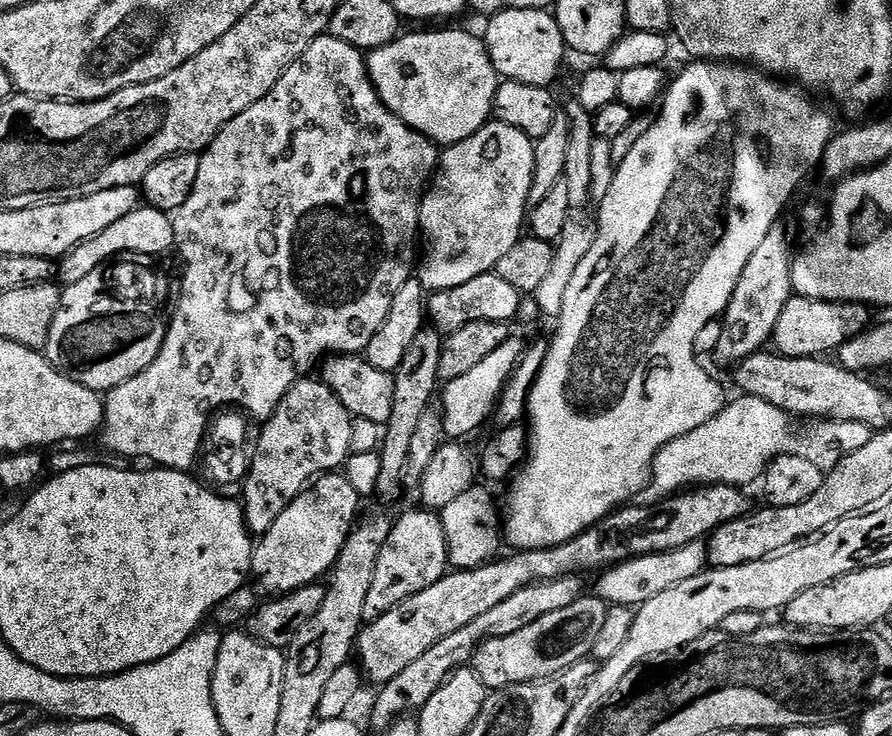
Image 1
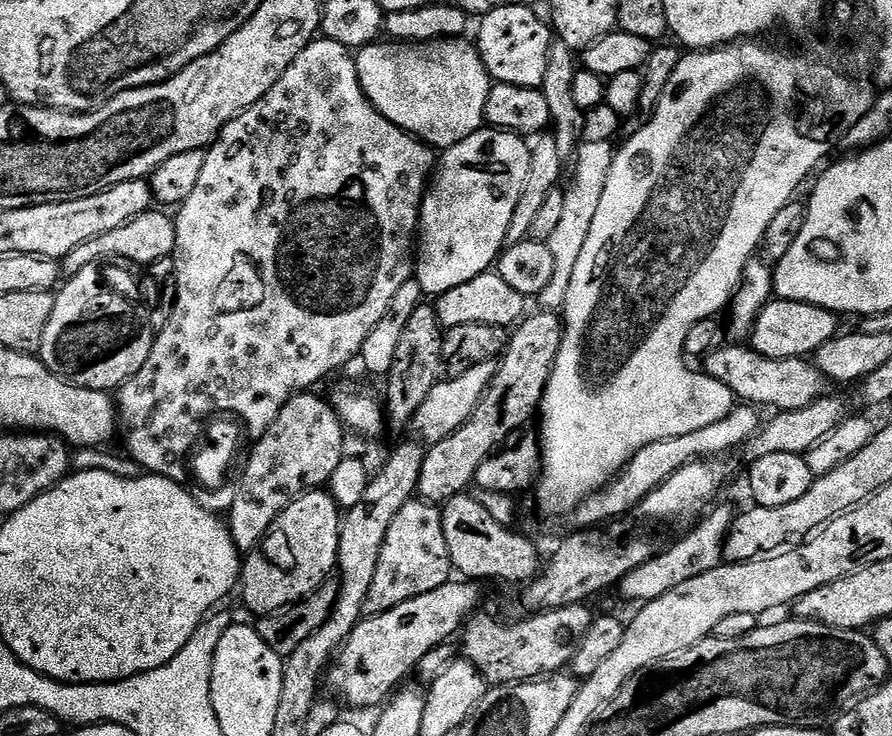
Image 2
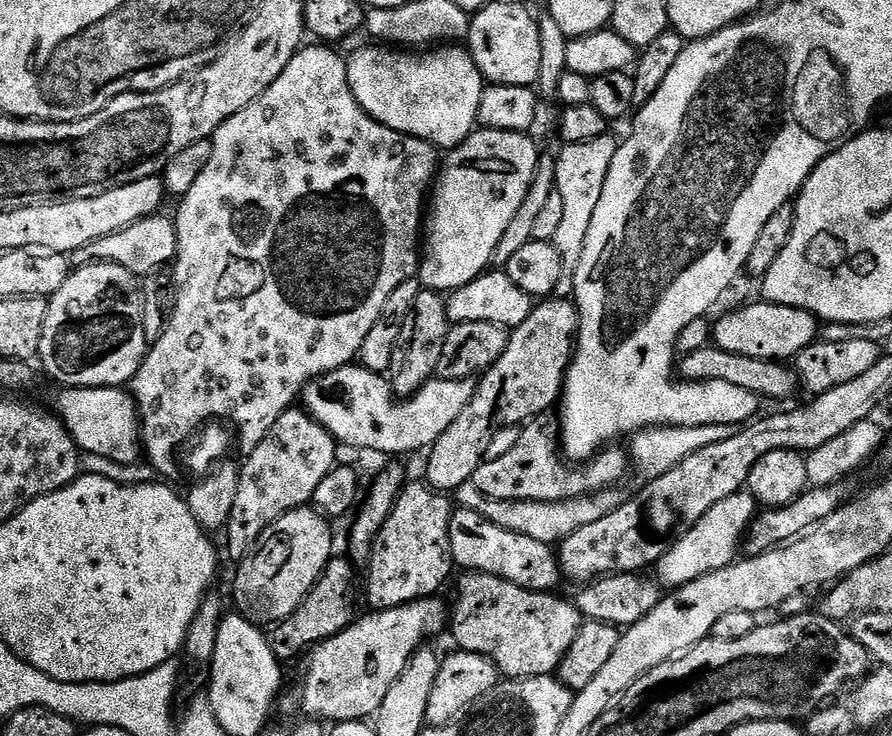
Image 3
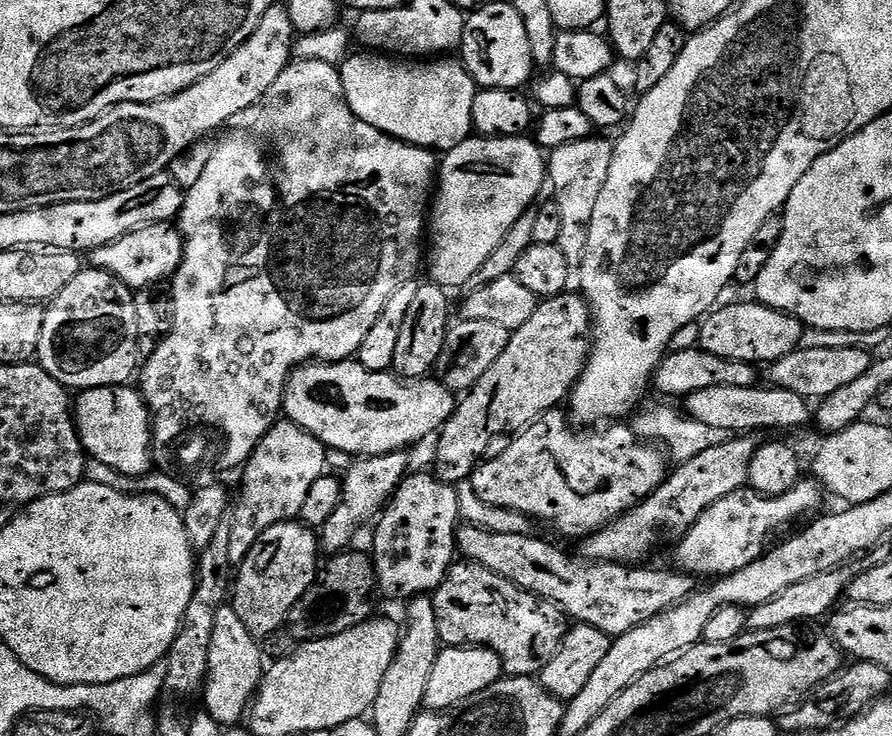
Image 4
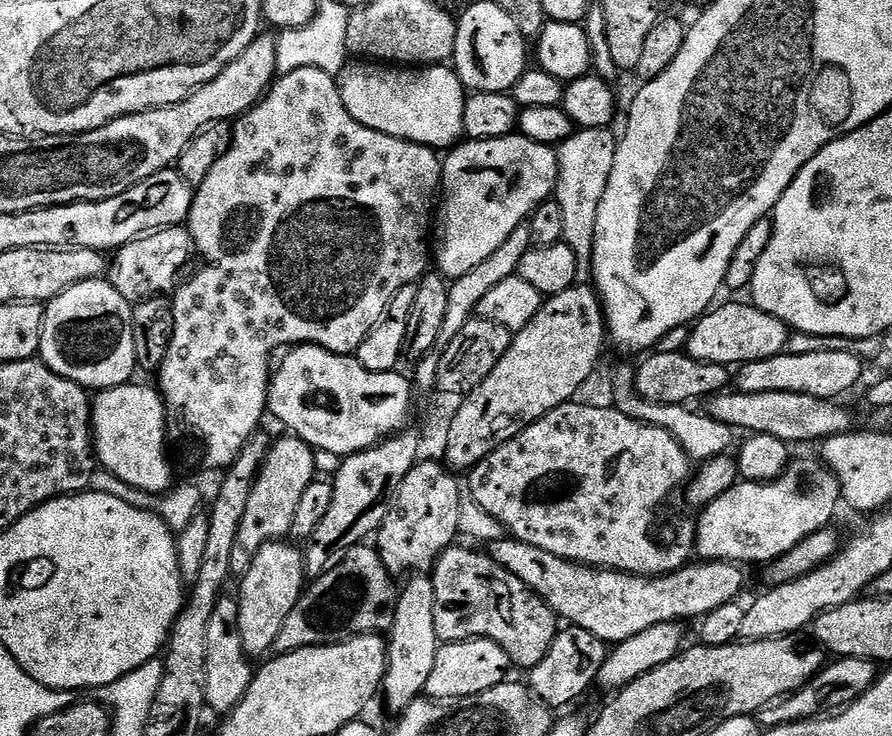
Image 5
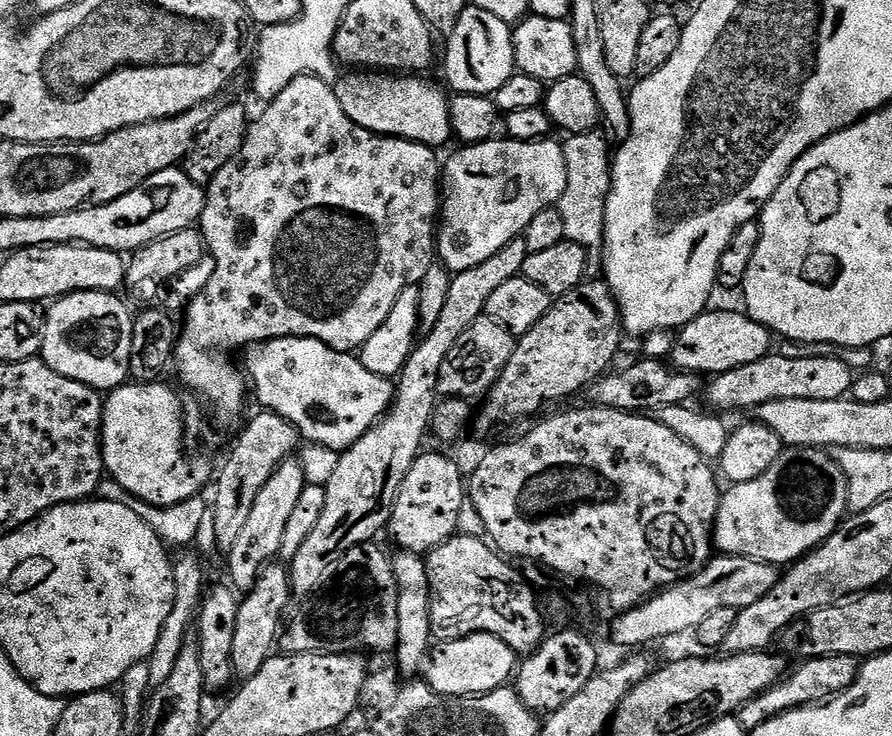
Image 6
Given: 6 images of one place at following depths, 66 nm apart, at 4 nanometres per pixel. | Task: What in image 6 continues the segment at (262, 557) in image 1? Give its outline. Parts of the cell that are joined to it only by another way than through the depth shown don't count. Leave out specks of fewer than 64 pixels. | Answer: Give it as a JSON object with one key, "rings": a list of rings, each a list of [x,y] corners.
{"rings":[[[273,562],[260,571],[260,577],[254,582],[254,586],[240,600],[238,622],[234,626],[232,671],[237,677],[247,678],[258,674],[258,670],[262,670],[268,657],[273,655],[275,648],[272,647],[277,647],[278,637],[282,632],[282,621],[285,619],[284,611],[288,608],[288,599],[293,599],[293,596],[290,572],[283,563]]]}

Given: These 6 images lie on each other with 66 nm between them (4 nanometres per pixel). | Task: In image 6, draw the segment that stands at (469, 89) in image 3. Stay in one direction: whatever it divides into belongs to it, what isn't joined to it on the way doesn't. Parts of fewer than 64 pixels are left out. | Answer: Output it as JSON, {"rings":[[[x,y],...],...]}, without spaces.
{"rings":[[[379,70],[349,73],[349,76],[341,75],[334,87],[342,110],[346,110],[346,118],[358,126],[380,136],[399,136],[401,140],[427,144],[433,150],[440,150],[448,139],[453,139],[450,96],[443,87],[440,89],[428,80],[419,80],[421,77],[416,74],[385,74]]]}

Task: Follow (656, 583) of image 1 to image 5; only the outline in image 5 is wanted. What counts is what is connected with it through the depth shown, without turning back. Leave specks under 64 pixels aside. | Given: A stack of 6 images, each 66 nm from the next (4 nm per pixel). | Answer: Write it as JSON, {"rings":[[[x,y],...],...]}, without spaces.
{"rings":[[[793,459],[778,479],[770,480],[766,484],[738,482],[730,490],[726,490],[726,494],[704,505],[696,525],[696,556],[704,562],[727,560],[741,566],[764,563],[767,565],[782,554],[794,550],[794,546],[810,538],[810,534],[829,527],[836,516],[836,507],[841,507],[841,504],[840,481],[837,473],[829,468],[823,459]]]}

